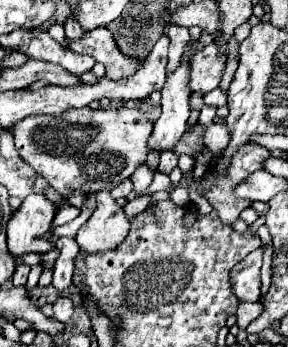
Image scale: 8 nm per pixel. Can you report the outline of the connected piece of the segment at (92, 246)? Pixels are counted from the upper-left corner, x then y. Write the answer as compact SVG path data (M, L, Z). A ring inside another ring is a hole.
M97 192L97 208L93 210L87 224L77 232L77 244L81 252L95 254L117 250L129 234L129 220L121 206L111 198L109 192Z

